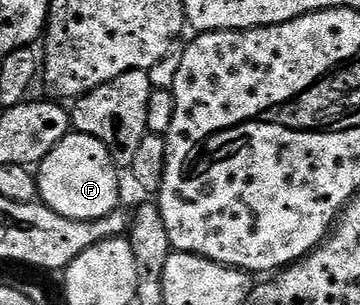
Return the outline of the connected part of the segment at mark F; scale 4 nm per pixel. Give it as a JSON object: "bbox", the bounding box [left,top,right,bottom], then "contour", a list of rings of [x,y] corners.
{"bbox":[35,133,120,219],"contour":[[[70,133],[38,165],[35,172],[39,198],[44,206],[54,209],[62,217],[71,219],[97,219],[117,210],[120,199],[118,168],[111,153],[89,135]]]}

